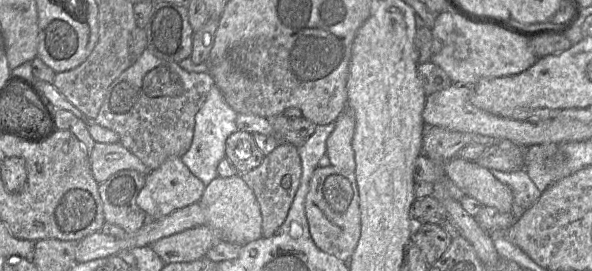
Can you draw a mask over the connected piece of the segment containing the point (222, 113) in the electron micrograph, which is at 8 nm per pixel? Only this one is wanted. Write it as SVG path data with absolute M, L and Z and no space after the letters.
M215 85L209 91L206 101L195 116L195 128L192 144L189 150L181 157L184 165L190 172L207 186L217 175L217 166L225 158L225 144L227 138L238 130L236 113L225 101L221 91Z

